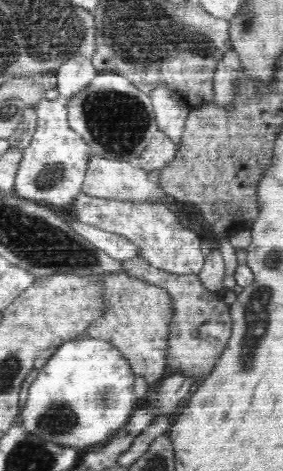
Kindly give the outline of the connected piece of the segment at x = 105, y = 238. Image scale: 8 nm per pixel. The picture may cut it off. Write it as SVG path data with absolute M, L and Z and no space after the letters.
M63 208L63 210L69 212L68 225L71 226L71 230L89 241L89 244L93 245L93 247L107 253L108 257L120 260L122 263L129 261L129 259L135 259L135 257L143 258L141 252L139 252L139 245L131 243L125 237L106 233L98 229L98 227L82 223L77 216L73 215L71 208Z

